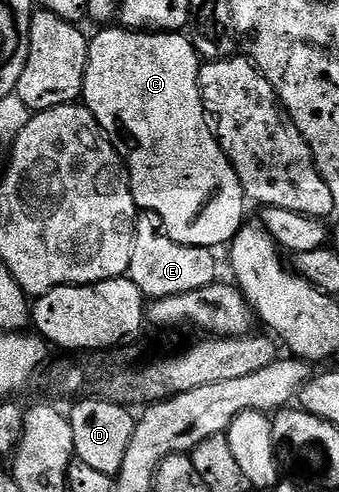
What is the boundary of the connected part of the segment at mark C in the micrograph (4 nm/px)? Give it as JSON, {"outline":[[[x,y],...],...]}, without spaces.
{"outline":[[[106,26],[99,32],[102,33],[95,40],[93,37],[89,41],[90,49],[88,50],[88,62],[86,63],[86,77],[82,87],[82,100],[84,101],[84,107],[94,115],[96,122],[101,126],[103,132],[110,137],[114,149],[122,157],[126,170],[130,173],[130,189],[134,195],[134,203],[143,213],[153,214],[157,217],[162,231],[172,238],[172,242],[211,250],[218,250],[221,244],[222,247],[229,245],[230,241],[234,239],[234,235],[244,227],[244,221],[247,219],[245,216],[248,201],[246,191],[242,189],[240,178],[234,167],[230,165],[230,159],[226,157],[224,150],[218,145],[217,135],[207,117],[206,107],[200,94],[200,57],[198,51],[194,48],[194,43],[190,41],[189,35],[182,32],[131,30],[121,26]]]}

